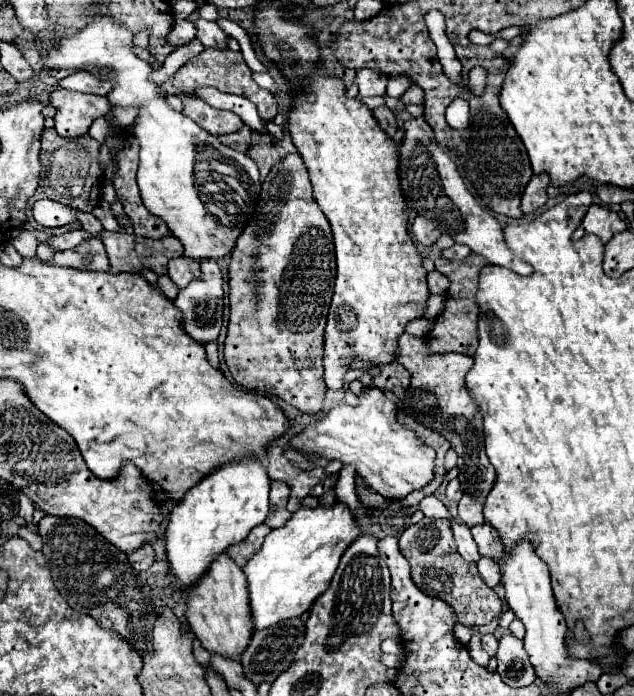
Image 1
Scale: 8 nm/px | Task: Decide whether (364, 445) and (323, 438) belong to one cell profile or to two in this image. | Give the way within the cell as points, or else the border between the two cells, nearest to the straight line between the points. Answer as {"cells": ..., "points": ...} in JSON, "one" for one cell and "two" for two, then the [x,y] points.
{"cells":"one","points":[[350,450]]}

